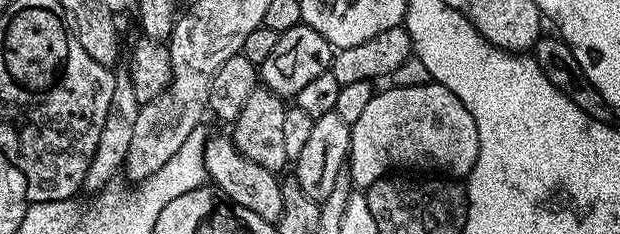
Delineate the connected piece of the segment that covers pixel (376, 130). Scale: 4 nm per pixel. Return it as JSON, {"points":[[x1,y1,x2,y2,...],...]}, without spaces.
{"points":[[426,83,376,91,361,118,351,125,349,175,356,189,366,190,384,176,403,170,399,168,415,168,418,164,436,168,436,173,447,178,471,175,479,153,477,122,453,90]]}

